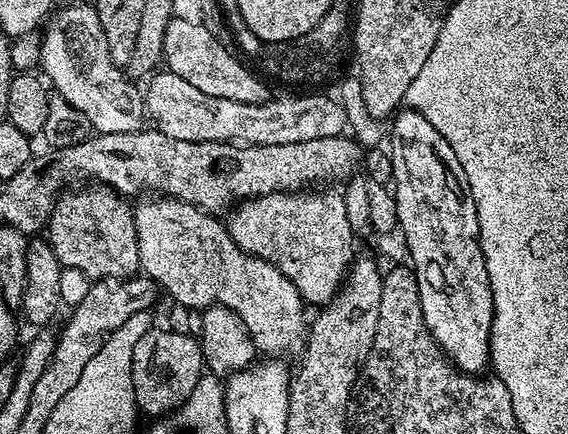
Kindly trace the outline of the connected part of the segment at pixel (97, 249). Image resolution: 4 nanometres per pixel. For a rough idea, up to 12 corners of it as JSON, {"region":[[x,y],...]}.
{"region":[[101,184],[57,199],[48,241],[86,280],[133,278],[131,203]]}

